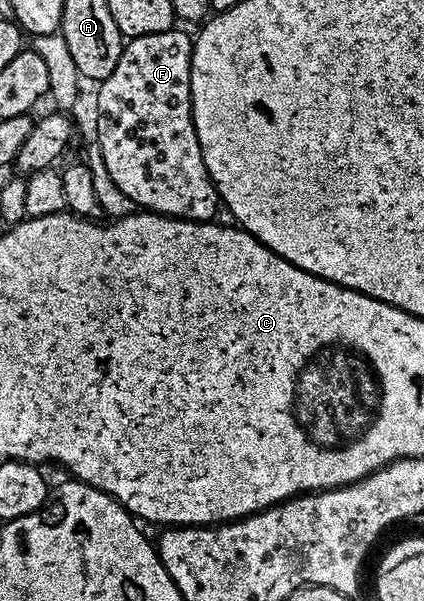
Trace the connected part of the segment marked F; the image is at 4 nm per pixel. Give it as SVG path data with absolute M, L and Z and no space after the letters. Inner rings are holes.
M179 27L134 37L125 44L118 67L100 82L96 145L102 151L102 159L106 159L110 179L118 183L133 206L164 217L178 217L181 221L212 221L222 202L206 171L206 159L202 159L202 147L192 118L193 44L193 38L187 37Z

